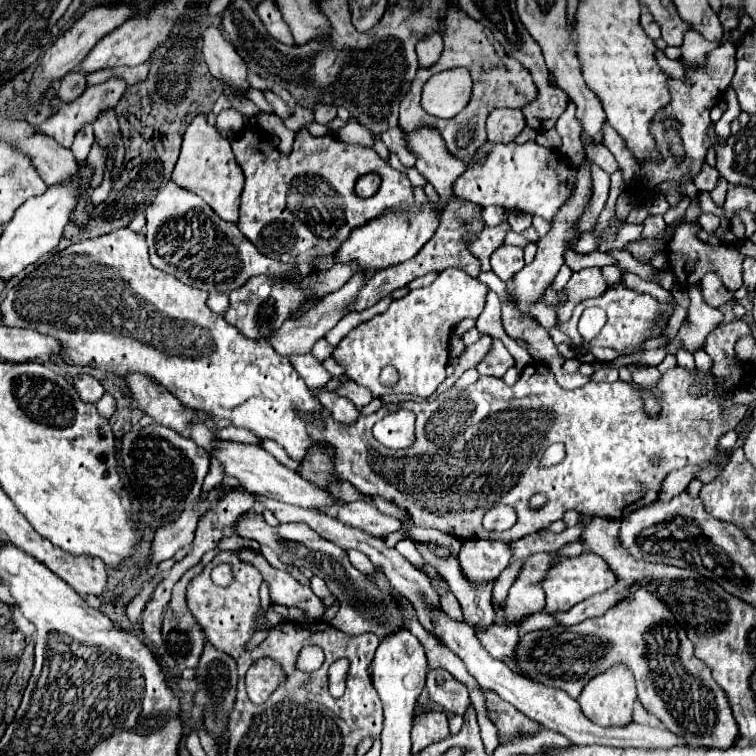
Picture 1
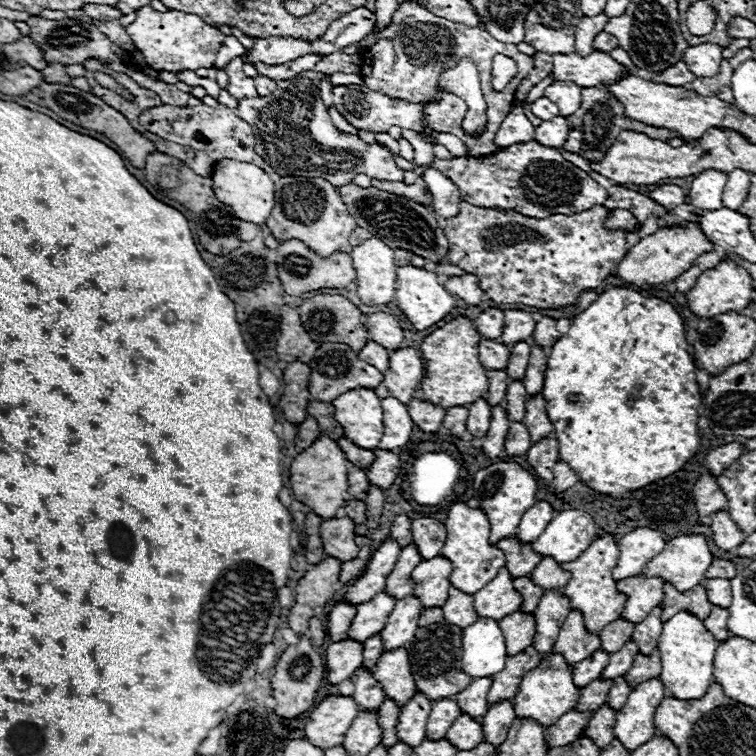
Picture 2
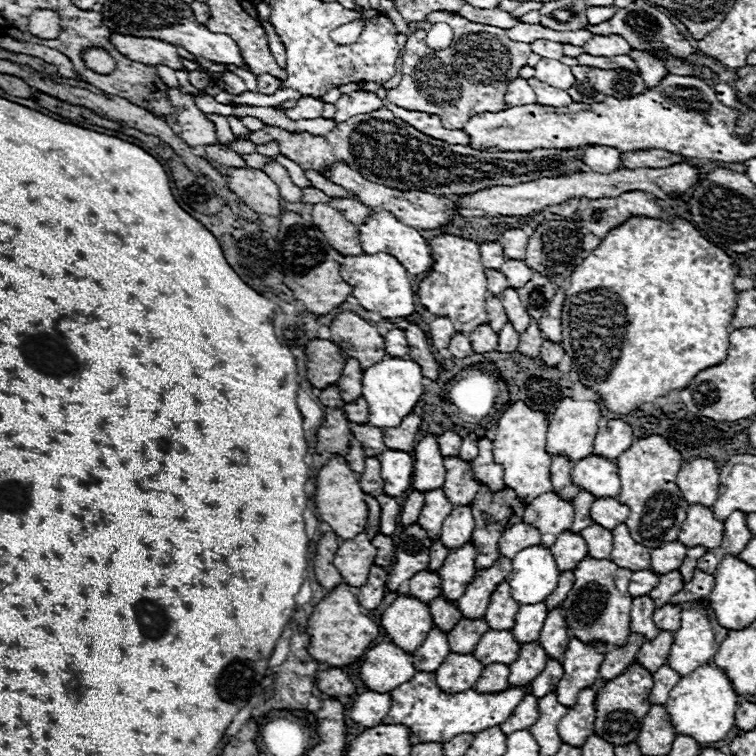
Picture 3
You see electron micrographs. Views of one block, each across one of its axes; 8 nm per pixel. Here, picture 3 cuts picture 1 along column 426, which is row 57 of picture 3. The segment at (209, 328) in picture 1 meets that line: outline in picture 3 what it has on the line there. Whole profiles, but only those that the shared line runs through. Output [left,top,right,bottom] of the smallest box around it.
[388,12,532,130]

